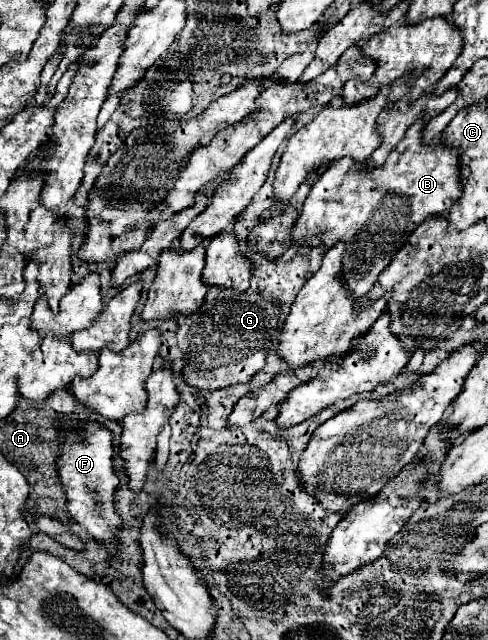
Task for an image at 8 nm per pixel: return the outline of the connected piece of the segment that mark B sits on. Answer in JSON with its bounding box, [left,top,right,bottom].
[292,122,462,300]

